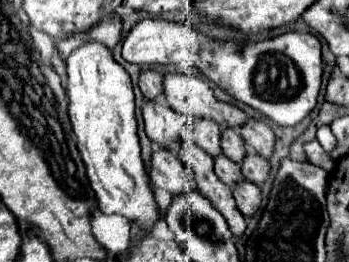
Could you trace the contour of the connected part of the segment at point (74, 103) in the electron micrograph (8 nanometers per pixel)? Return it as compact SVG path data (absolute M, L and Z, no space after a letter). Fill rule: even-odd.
M95 40L75 48L65 64L69 116L99 210L103 214L123 214L145 230L153 228L159 212L141 160L135 122L135 94L129 74L113 60L109 48Z

